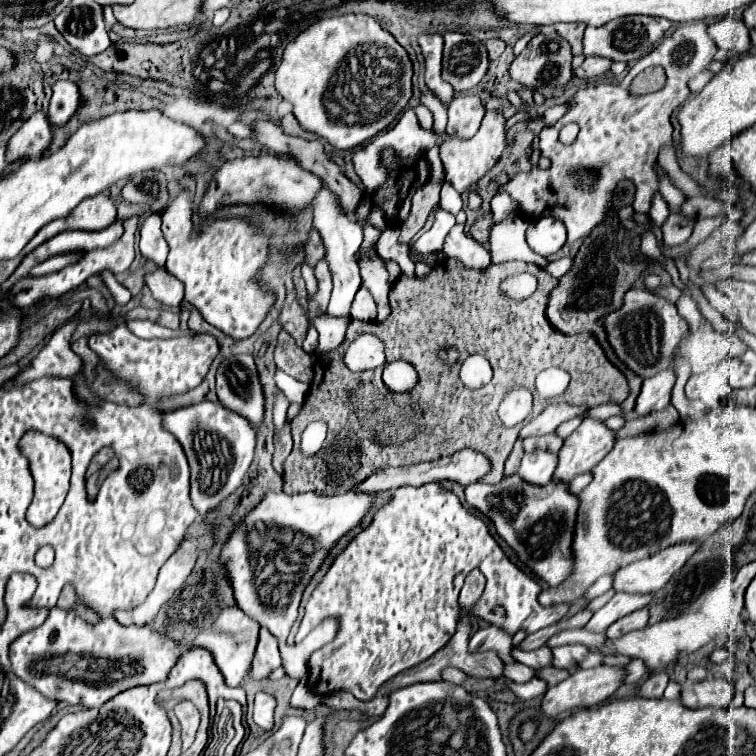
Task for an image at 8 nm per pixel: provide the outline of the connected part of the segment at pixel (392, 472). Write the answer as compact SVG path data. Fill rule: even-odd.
M462 449L450 457L438 459L438 461L426 461L426 463L416 463L416 465L408 465L408 467L390 467L384 471L376 471L372 477L368 477L368 481L364 481L364 485L360 485L360 491L368 491L368 493L380 493L380 491L394 491L402 485L424 485L424 483L438 483L438 481L456 481L460 485L470 485L476 483L486 471L490 469L488 459L472 449Z

